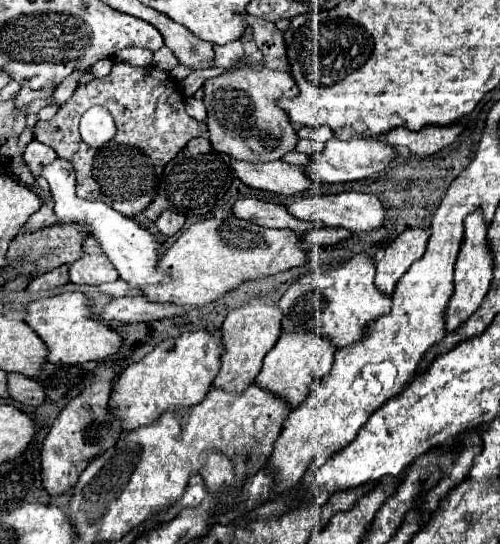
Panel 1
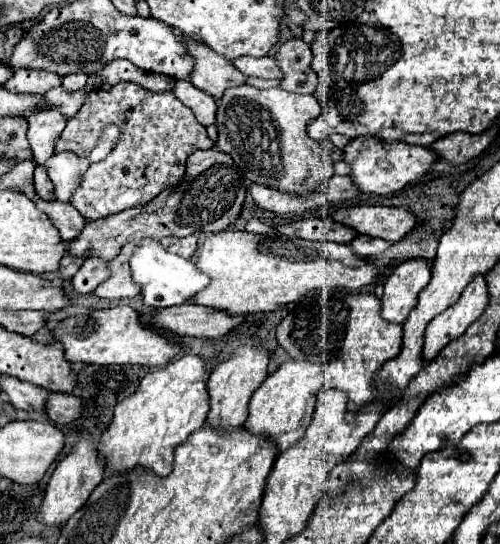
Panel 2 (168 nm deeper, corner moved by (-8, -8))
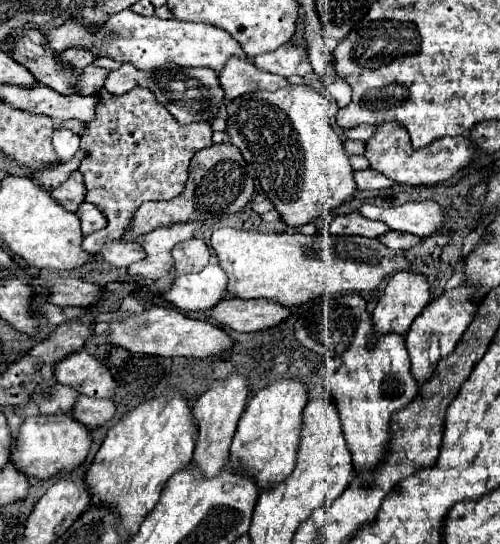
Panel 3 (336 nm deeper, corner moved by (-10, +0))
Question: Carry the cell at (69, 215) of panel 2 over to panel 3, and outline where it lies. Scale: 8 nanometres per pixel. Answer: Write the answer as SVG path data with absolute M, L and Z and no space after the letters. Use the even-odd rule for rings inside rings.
M82 202L76 214L78 214L78 218L80 218L82 234L84 234L84 236L86 236L86 234L92 234L92 232L96 232L96 230L100 230L100 228L104 228L104 224L106 224L104 214L102 214L96 206L92 206L92 204L88 204L88 202Z

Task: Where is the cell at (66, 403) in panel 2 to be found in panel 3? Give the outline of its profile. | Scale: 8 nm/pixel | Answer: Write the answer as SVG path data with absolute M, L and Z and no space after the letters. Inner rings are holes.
M80 394L74 408L70 410L70 416L88 428L94 428L94 426L100 426L100 424L106 424L108 420L112 420L114 412L116 412L116 406L112 400Z

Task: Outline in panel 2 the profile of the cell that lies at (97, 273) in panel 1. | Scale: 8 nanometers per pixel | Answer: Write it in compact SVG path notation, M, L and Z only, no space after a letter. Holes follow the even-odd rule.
M128 242L122 248L120 256L110 262L112 274L110 274L110 278L106 282L102 282L94 290L96 296L114 300L114 298L132 298L132 296L138 294L138 284L132 282L132 272L130 272L130 264L128 264L130 256L134 254L134 248L136 248L136 244L134 242Z

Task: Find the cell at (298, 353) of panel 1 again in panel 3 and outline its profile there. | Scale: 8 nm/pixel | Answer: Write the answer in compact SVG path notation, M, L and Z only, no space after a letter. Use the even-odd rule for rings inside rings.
M296 378L274 380L266 388L258 390L246 404L246 410L238 422L238 430L230 448L230 464L252 472L260 488L268 488L284 480L284 476L288 476L296 464L302 434L302 412L306 402L308 388Z

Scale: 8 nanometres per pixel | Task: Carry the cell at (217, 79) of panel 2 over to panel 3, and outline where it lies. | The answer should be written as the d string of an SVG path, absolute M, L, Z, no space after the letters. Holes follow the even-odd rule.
M238 56L228 58L224 68L218 72L218 82L224 90L226 100L242 96L244 92L252 92L252 90L260 90L260 88L272 90L272 88L280 88L280 86L288 84L284 78L258 70L246 58L238 58Z

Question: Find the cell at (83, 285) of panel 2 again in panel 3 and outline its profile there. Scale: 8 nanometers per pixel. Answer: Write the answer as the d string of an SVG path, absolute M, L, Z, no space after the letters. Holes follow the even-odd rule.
M114 240L114 242L104 244L104 248L100 250L100 258L110 268L126 268L128 264L144 258L144 254L140 252L140 244L138 242L124 244L120 240Z

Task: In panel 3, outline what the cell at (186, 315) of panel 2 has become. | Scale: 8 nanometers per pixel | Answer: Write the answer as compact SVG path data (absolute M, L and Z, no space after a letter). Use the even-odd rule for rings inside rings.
M224 298L204 314L208 320L216 320L236 332L254 332L276 326L290 314L290 310L268 300Z

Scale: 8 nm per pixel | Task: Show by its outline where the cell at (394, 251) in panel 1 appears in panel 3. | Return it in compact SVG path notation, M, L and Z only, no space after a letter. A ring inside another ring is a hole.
M402 270L390 276L376 308L372 310L378 334L406 334L414 318L430 302L430 284L424 274Z

